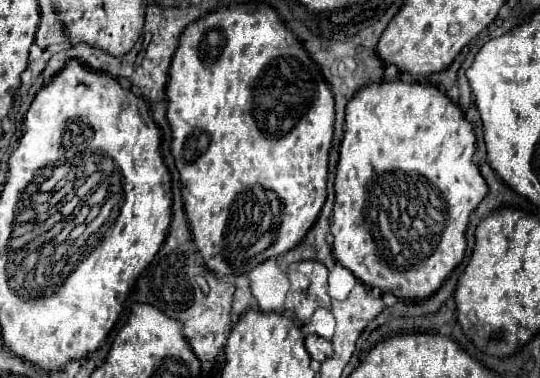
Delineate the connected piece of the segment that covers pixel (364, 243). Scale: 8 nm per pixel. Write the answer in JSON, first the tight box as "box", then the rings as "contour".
{"box":[331,83,487,299],"contour":[[[377,83],[369,85],[367,89],[359,91],[349,103],[347,103],[347,117],[345,117],[345,137],[341,143],[339,153],[339,165],[337,165],[337,177],[335,177],[335,207],[333,207],[333,221],[331,221],[331,235],[333,235],[333,253],[335,261],[347,267],[363,285],[371,289],[379,289],[381,293],[393,293],[399,299],[427,299],[431,297],[443,281],[449,277],[449,273],[463,261],[465,249],[467,249],[467,225],[471,213],[477,209],[477,205],[487,195],[487,183],[479,173],[479,167],[473,163],[475,155],[475,135],[473,127],[465,121],[463,111],[437,87],[427,85],[421,87],[417,83]]]}

